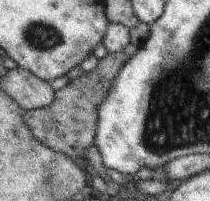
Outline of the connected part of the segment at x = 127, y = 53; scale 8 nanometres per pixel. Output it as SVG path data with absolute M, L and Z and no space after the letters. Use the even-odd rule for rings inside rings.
M130 42L120 51L108 52L105 57L98 60L96 67L88 73L88 79L86 79L86 73L82 72L80 87L76 91L72 91L72 102L70 102L70 82L68 82L66 87L62 86L59 90L55 90L55 98L50 105L42 109L23 110L22 117L32 135L45 146L57 152L61 151L72 161L85 158L86 149L93 144L95 136L97 107L108 93L118 70L136 53L137 48L138 45Z

